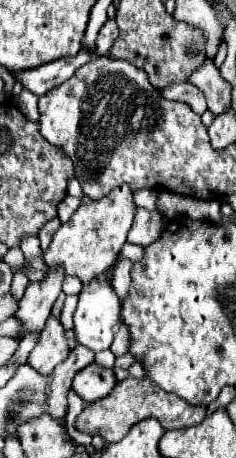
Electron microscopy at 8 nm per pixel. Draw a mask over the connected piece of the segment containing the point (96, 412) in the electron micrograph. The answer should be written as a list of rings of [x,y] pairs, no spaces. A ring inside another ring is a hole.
[[[148,374],[144,378],[126,378],[114,386],[110,396],[100,398],[92,404],[88,404],[80,416],[76,418],[76,428],[80,432],[90,432],[90,434],[100,434],[106,442],[120,442],[132,424],[144,420],[144,418],[156,418],[166,430],[180,430],[186,426],[200,424],[206,418],[206,406],[190,406],[186,400],[164,392],[158,384],[150,380]]]

